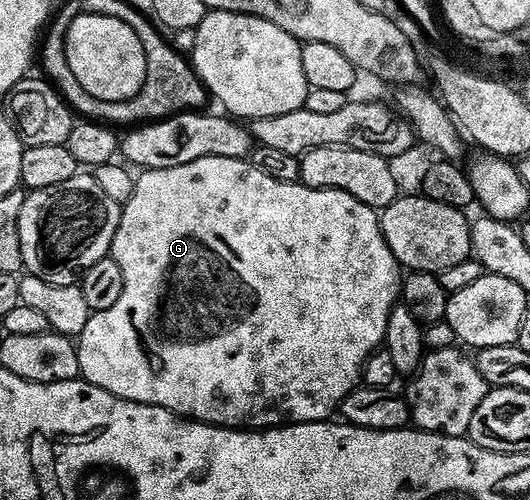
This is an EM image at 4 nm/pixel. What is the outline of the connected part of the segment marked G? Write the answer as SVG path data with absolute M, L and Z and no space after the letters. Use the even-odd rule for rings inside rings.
M207 156L206 158L198 158L194 162L186 162L182 166L149 168L141 171L139 175L135 177L136 185L130 194L130 198L120 209L118 230L112 239L110 255L112 259L118 262L118 270L122 270L122 294L118 297L118 302L114 302L114 306L110 306L110 310L98 310L91 313L86 326L80 331L79 337L75 341L80 376L90 381L94 386L98 386L118 398L162 406L178 416L198 420L201 424L215 424L218 428L263 430L285 424L309 424L315 420L328 420L331 417L331 412L335 413L339 409L341 402L346 398L346 394L353 392L361 383L364 364L368 361L369 356L383 345L390 310L398 303L400 295L402 266L394 258L390 246L386 246L386 238L380 229L380 217L377 209L366 206L366 202L358 202L358 198L354 198L354 194L346 194L342 190L311 188L299 182L295 184L278 182L278 178L270 178L270 174L262 174L262 170L258 170L258 166L254 166L251 159L248 158L239 160L238 158Z

